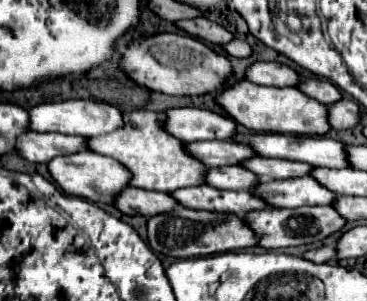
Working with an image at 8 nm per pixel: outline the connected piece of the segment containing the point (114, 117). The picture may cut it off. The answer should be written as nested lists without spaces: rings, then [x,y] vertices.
[[[74,99],[74,101],[60,101],[60,103],[42,103],[30,109],[30,129],[32,131],[58,131],[66,135],[82,135],[82,137],[96,137],[122,127],[122,113],[120,109],[92,101],[92,99]]]

